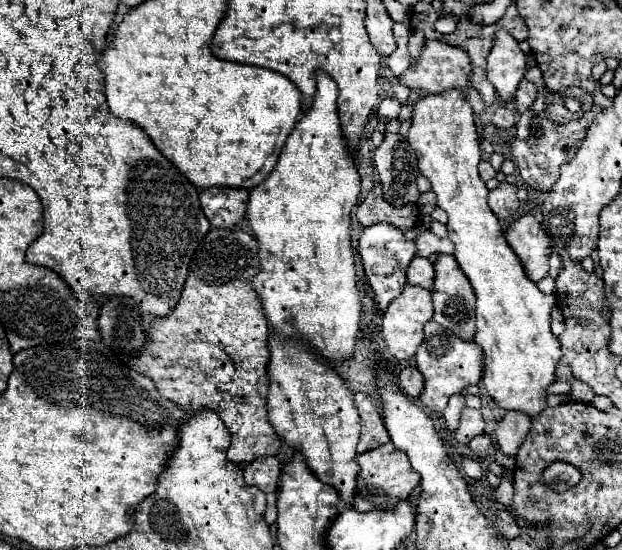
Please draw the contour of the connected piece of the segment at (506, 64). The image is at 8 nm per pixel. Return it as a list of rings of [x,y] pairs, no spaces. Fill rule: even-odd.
[[[498,30],[492,40],[492,50],[488,54],[488,80],[496,88],[496,94],[510,102],[518,88],[518,82],[524,78],[526,56],[518,46],[518,40],[506,32]]]

